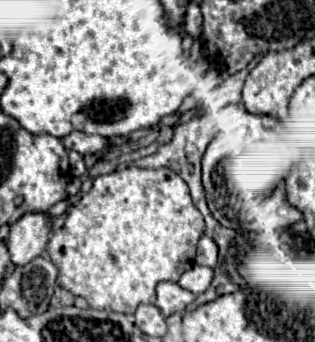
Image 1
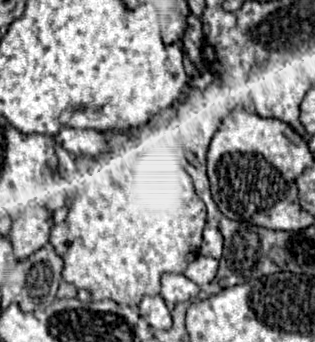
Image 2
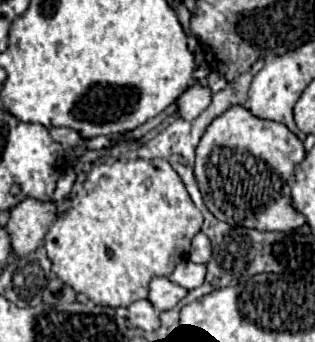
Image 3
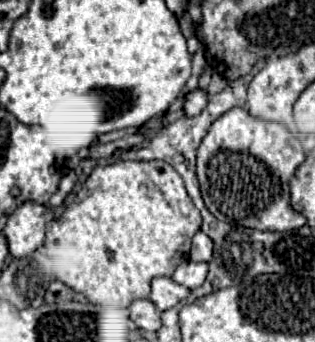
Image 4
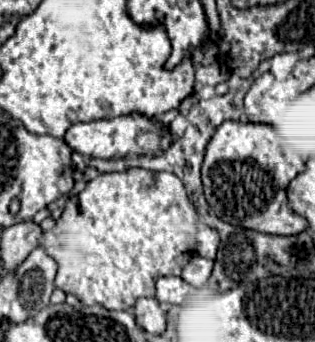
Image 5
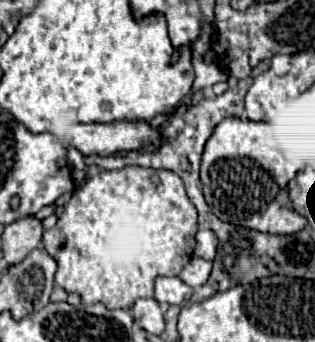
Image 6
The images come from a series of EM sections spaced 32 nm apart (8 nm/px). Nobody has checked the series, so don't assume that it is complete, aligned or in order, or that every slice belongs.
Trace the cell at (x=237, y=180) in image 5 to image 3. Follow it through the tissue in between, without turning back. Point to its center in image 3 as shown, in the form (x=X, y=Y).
(x=244, y=164)

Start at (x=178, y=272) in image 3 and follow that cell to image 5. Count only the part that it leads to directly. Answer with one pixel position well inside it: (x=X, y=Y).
(x=197, y=272)

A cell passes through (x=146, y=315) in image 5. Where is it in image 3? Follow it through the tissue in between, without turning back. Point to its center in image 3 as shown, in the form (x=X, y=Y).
(x=142, y=314)

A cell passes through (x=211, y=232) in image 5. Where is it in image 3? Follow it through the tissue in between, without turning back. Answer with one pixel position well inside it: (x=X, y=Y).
(x=201, y=248)

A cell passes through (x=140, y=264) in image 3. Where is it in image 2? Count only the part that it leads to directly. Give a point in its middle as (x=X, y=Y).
(x=140, y=220)

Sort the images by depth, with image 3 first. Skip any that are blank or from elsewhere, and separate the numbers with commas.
3, 4, 1, 2, 6, 5

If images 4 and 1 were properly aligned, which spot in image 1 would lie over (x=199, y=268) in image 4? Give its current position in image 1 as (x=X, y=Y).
(x=203, y=274)

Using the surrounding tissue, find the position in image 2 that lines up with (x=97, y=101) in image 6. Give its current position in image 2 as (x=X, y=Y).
(x=89, y=104)

